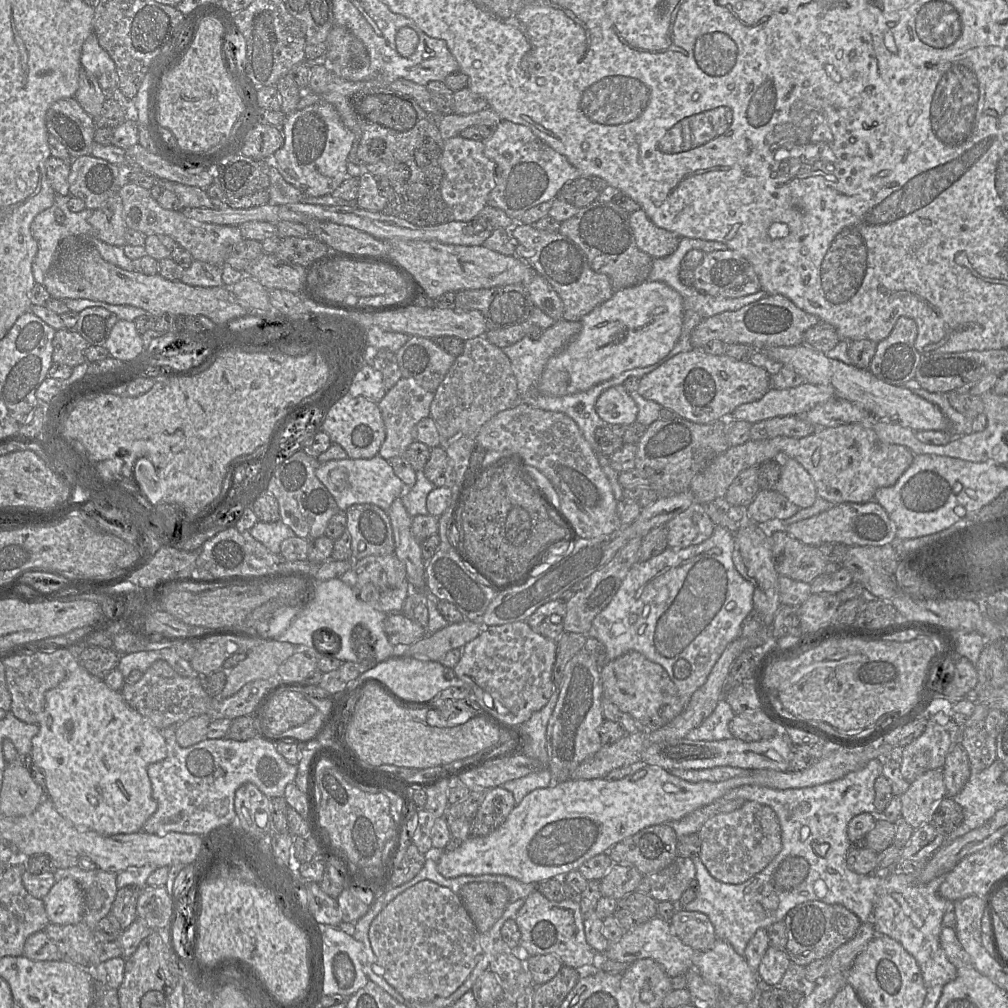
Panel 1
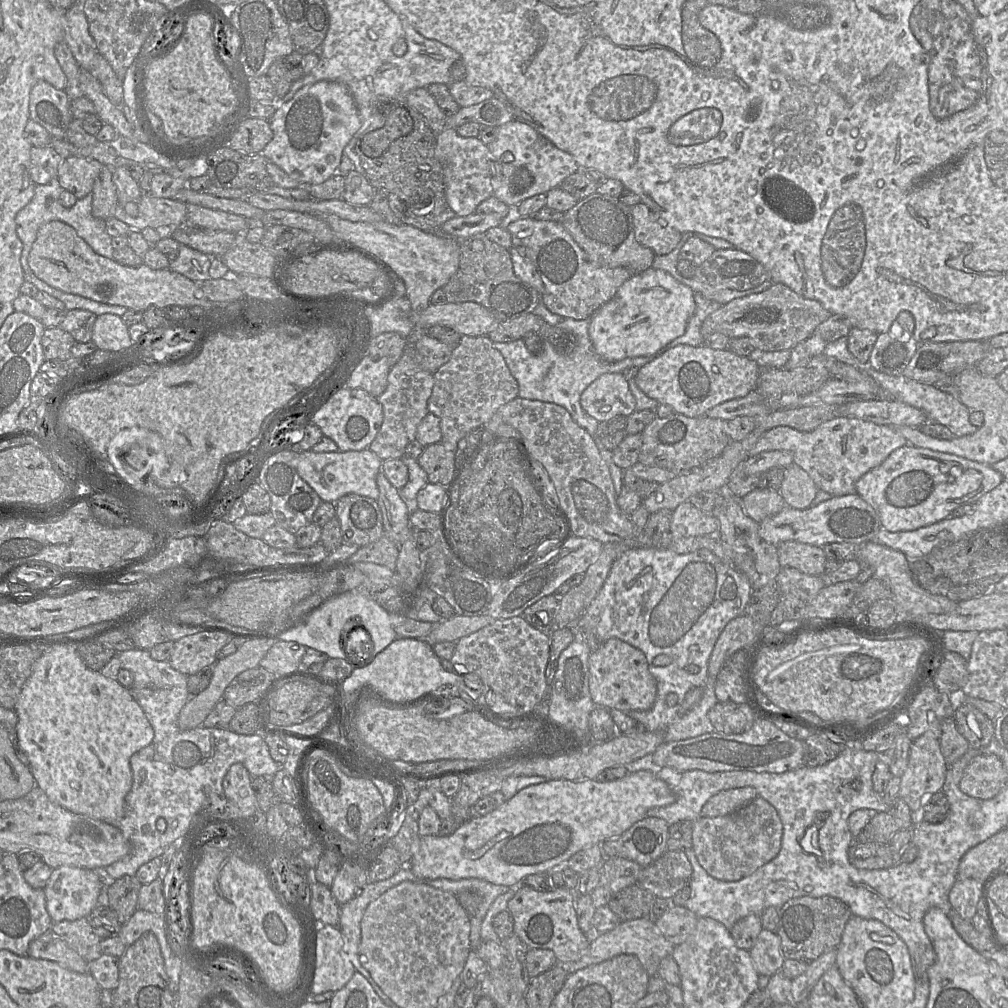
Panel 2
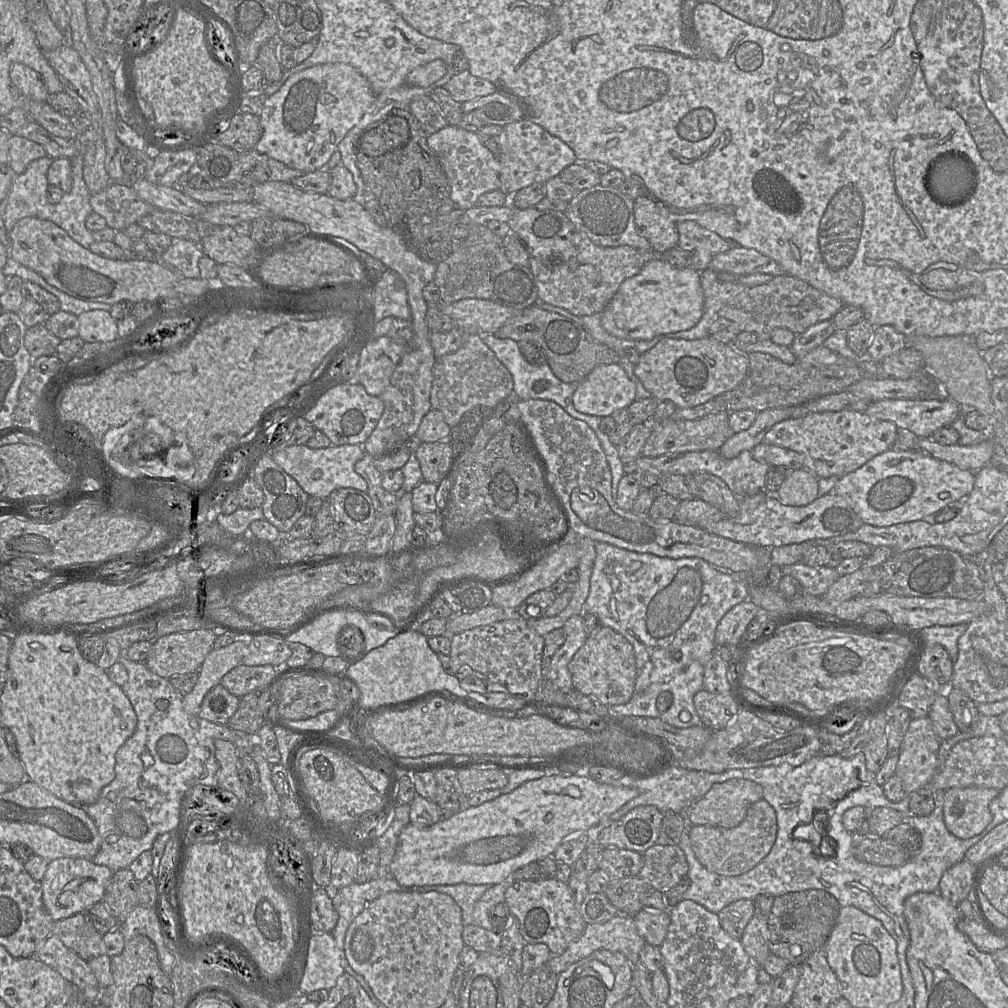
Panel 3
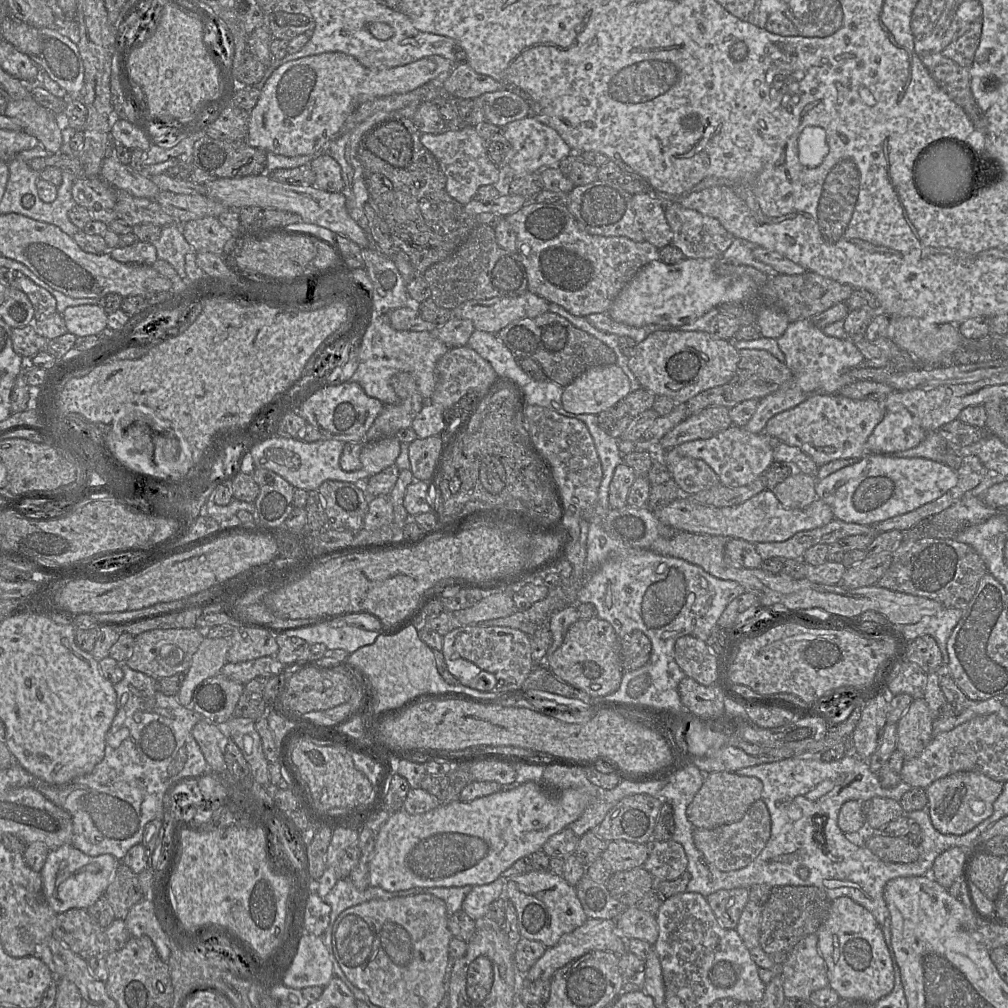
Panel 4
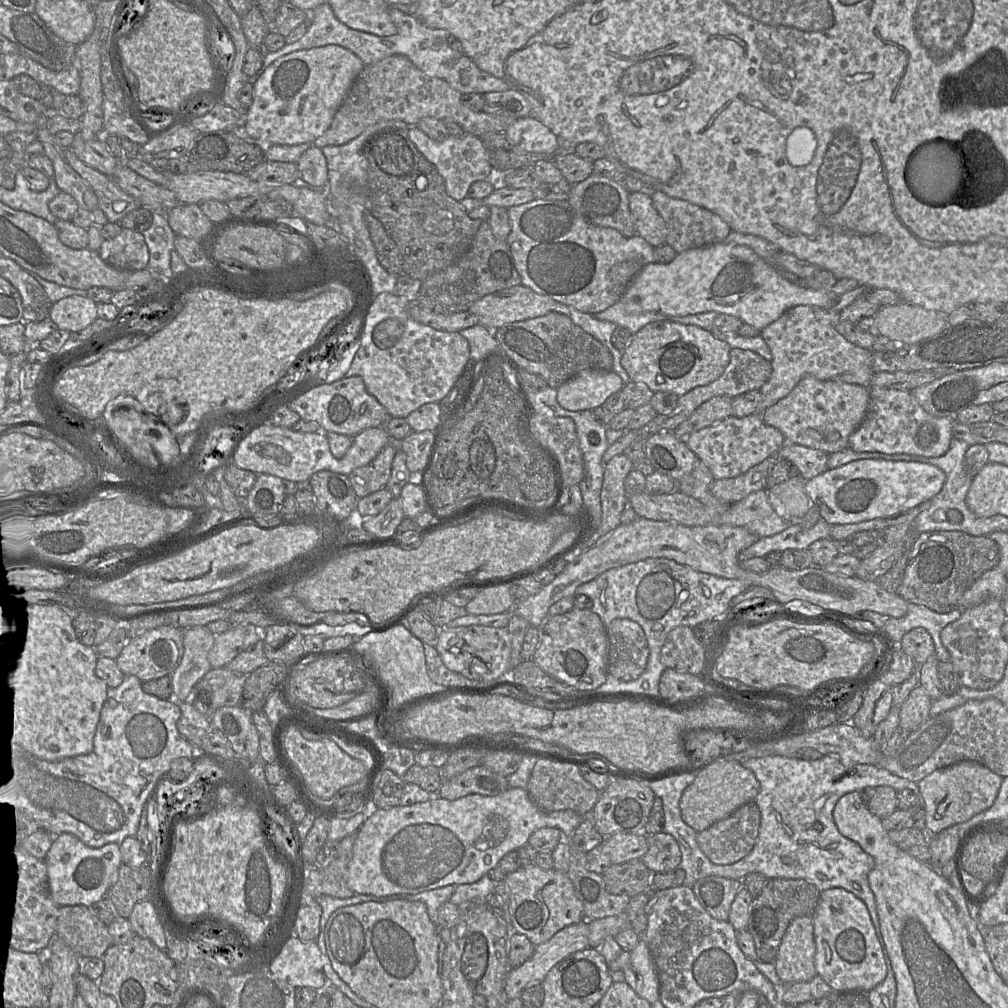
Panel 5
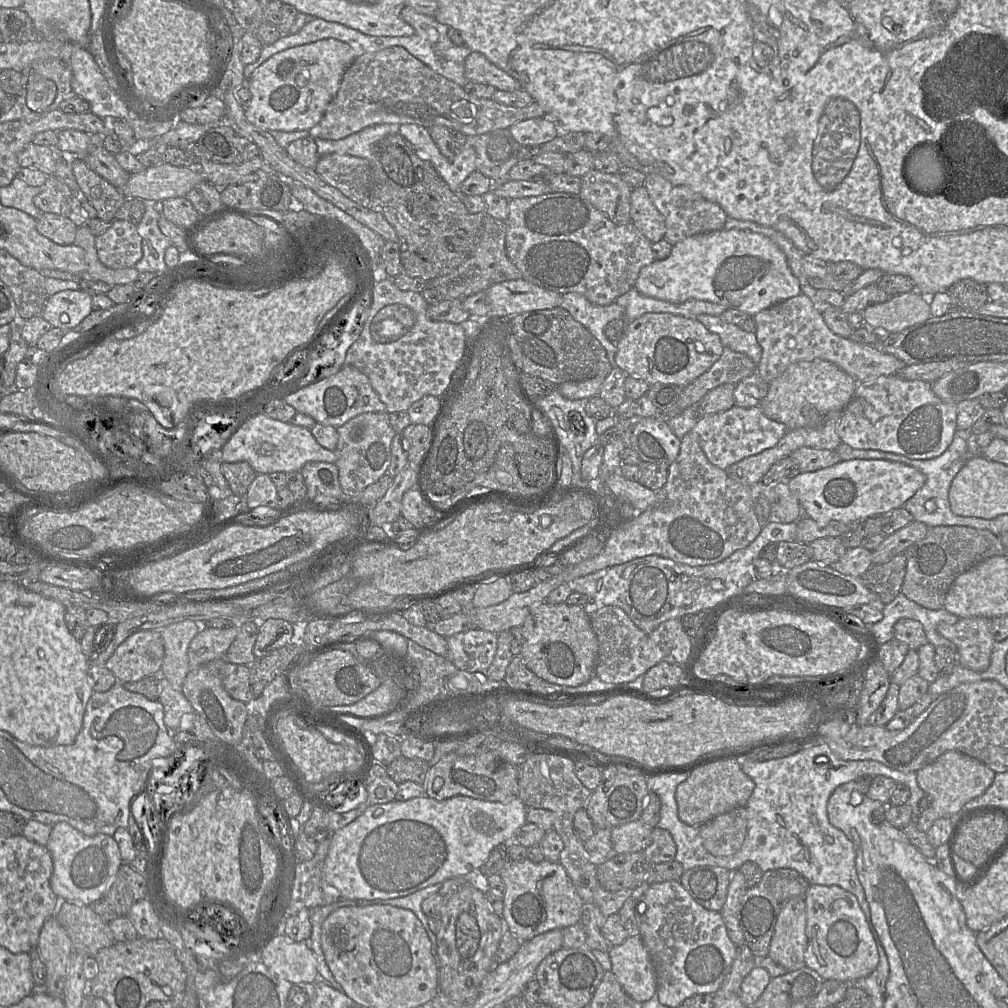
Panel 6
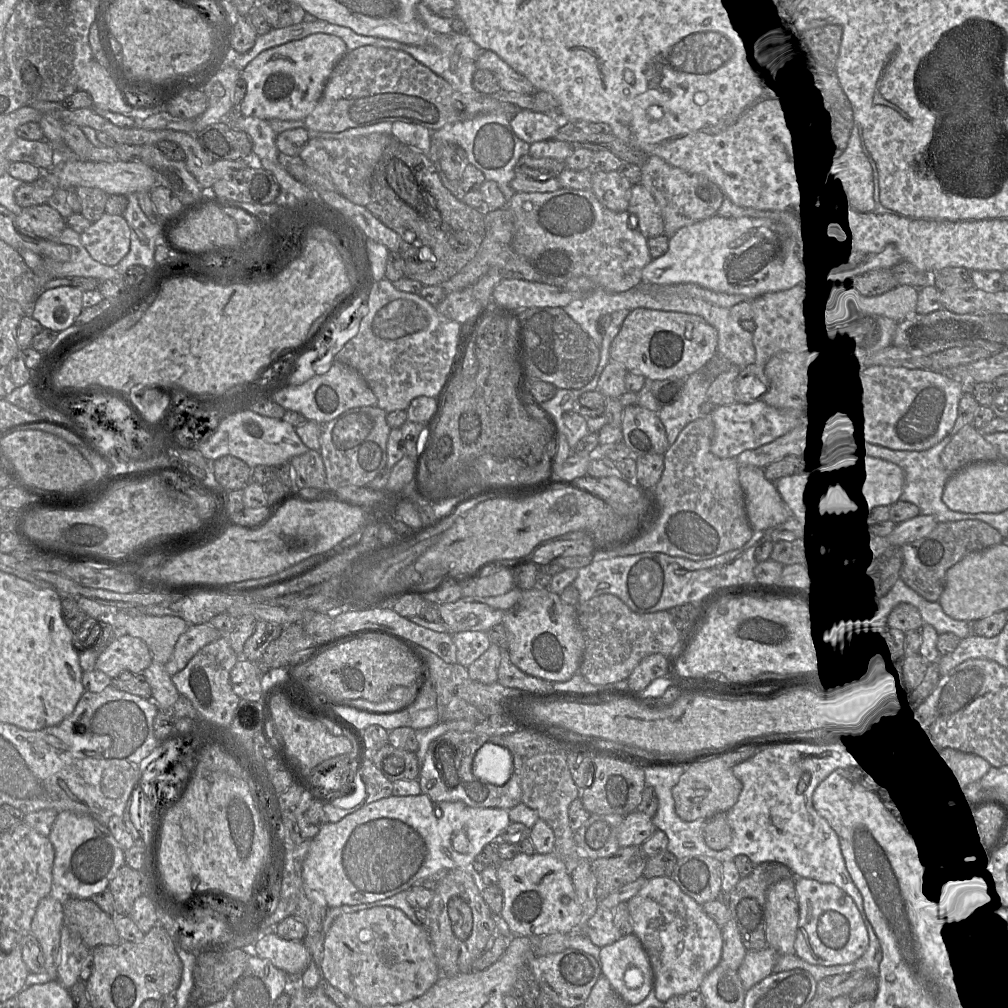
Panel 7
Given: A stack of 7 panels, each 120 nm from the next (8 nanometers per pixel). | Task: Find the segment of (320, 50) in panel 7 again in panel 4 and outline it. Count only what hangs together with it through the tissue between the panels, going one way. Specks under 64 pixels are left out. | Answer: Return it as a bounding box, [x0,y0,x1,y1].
[246,52,456,157]

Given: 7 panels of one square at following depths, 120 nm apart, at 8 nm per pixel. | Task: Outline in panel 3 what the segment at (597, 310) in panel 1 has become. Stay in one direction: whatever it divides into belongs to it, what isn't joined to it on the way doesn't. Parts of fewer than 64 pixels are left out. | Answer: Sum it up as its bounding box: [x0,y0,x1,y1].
[601,257,704,340]

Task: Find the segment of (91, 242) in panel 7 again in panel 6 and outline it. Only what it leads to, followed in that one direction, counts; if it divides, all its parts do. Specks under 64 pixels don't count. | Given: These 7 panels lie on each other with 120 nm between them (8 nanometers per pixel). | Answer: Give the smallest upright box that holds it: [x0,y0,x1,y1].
[95,219,142,269]

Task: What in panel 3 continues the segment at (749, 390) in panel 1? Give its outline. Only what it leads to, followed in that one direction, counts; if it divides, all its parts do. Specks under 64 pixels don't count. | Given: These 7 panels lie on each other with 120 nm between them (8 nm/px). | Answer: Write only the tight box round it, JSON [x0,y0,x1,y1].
[634,337,748,409]

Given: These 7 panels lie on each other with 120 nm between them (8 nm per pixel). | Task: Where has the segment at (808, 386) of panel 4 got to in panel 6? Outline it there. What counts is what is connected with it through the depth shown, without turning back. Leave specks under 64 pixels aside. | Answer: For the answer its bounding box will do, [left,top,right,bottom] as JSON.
[752,293,906,383]

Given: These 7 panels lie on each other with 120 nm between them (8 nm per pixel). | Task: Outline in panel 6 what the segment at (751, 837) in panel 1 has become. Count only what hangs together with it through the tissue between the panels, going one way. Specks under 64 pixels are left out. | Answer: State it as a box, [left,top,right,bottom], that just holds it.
[700,807,747,856]

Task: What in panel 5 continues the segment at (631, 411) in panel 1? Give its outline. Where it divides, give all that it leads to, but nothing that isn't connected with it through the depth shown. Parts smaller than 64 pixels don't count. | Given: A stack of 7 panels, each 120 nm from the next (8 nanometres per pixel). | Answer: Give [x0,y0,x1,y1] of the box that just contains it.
[557,369,623,411]

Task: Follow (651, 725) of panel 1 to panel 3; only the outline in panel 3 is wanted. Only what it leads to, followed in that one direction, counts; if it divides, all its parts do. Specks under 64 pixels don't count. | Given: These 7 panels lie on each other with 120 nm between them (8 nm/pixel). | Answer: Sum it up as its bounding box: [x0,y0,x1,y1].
[569,624,636,705]

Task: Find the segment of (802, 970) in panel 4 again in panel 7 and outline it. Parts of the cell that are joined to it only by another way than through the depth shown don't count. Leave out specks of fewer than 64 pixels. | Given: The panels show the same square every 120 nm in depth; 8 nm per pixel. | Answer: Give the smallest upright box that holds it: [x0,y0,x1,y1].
[766,881,799,955]

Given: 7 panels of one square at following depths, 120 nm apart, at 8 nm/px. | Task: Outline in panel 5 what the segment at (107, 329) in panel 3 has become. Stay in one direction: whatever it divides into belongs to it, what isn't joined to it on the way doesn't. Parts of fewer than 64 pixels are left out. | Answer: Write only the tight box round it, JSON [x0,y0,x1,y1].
[48,296,97,332]

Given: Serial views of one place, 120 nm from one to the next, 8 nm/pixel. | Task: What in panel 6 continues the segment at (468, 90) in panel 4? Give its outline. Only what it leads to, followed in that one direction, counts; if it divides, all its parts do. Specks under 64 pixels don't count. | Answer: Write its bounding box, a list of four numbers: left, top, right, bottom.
[464,51,521,91]

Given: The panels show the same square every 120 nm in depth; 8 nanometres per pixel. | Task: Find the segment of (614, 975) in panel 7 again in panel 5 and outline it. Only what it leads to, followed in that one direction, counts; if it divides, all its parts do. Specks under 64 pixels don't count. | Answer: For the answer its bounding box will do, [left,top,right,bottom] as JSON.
[623,940,660,1003]

